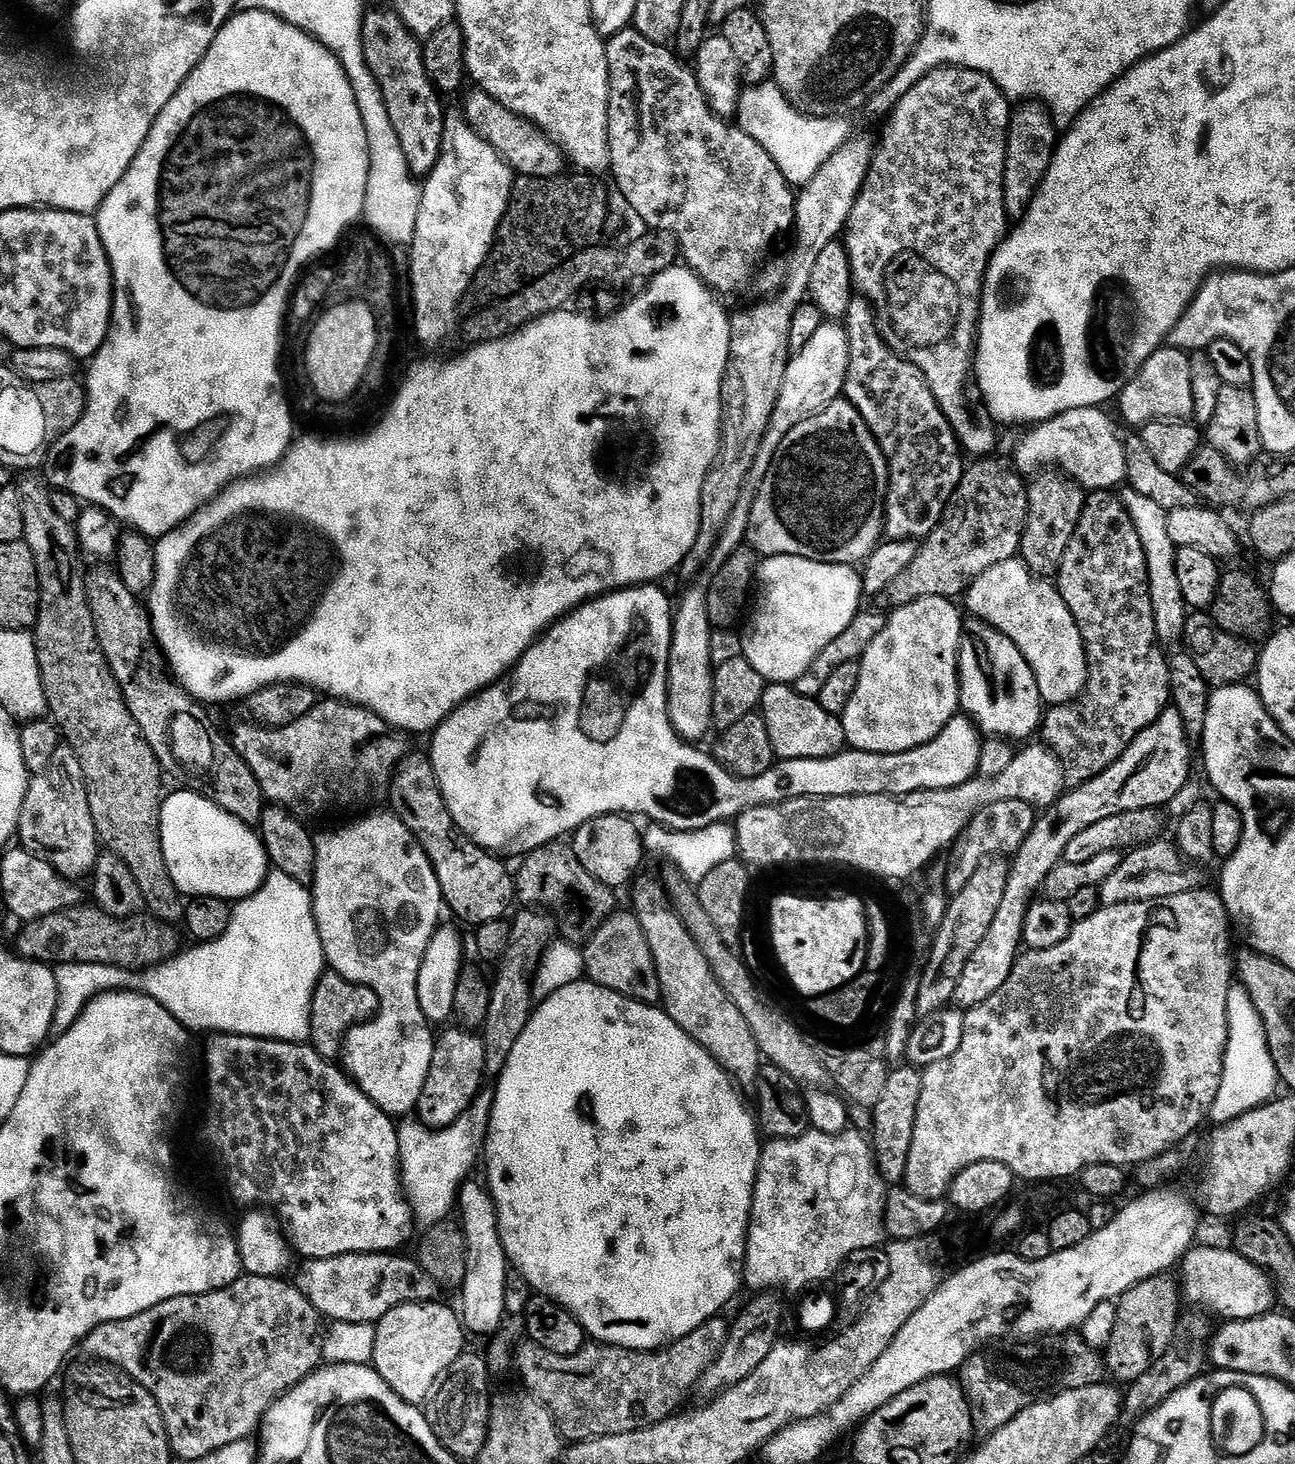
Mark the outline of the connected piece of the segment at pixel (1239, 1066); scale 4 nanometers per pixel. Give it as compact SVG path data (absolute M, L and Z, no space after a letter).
M1239 982L1233 983L1228 989L1226 1014L1228 1015L1228 1048L1224 1051L1224 1077L1210 1113L1211 1123L1216 1123L1216 1126L1231 1124L1239 1116L1245 1116L1255 1108L1263 1108L1275 1097L1272 1095L1276 1092L1276 1084L1278 1088L1276 1067L1274 1058L1270 1054L1264 1023L1250 994Z

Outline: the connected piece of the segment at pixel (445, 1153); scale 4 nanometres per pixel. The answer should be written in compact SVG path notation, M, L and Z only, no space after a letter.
M412 1118L405 1119L399 1125L400 1162L398 1172L402 1177L402 1196L408 1201L408 1207L413 1217L417 1221L421 1220L424 1226L431 1226L449 1219L448 1211L451 1208L453 1211L458 1204L460 1185L469 1179L468 1171L476 1164L476 1124L468 1119L461 1118L453 1122L449 1128L439 1130L426 1128L423 1123L417 1122L415 1119L412 1121Z

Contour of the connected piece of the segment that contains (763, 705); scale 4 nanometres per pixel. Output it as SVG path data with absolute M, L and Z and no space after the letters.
M769 683L760 699L759 715L770 734L772 748L780 760L830 758L845 751L844 721L827 713L816 698L798 694L795 687Z

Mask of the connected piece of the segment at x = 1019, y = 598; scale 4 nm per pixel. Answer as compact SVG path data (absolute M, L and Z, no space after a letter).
M1010 558L982 573L967 589L964 601L975 619L1010 638L1034 670L1041 701L1060 707L1079 699L1088 684L1088 655L1073 612L1053 584L1035 580L1027 561Z

